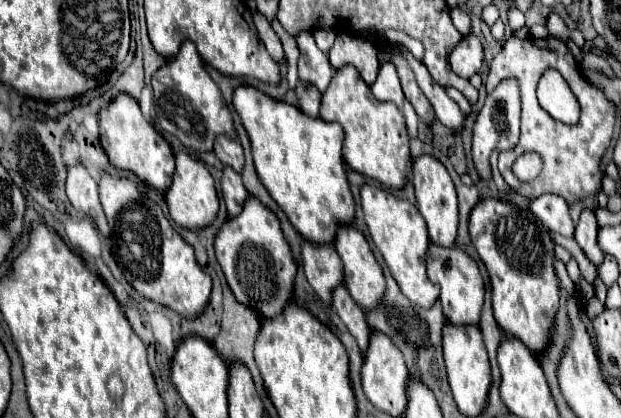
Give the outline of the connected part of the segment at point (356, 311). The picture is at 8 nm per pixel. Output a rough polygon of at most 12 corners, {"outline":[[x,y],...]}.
{"outline":[[339,285],[331,309],[367,351],[371,329],[363,309]]}

